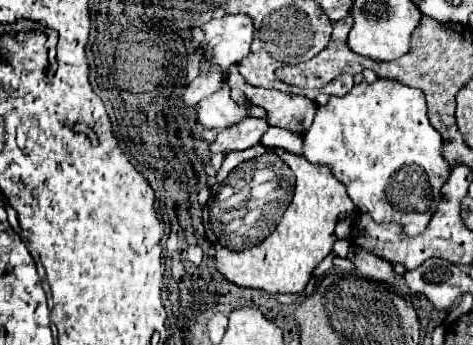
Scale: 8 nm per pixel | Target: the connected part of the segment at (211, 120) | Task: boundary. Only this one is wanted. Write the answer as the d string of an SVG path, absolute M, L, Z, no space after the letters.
M225 85L217 93L203 99L197 107L199 121L205 129L227 129L243 119L249 117L249 109L253 107L251 101L235 103L229 95L229 87Z

